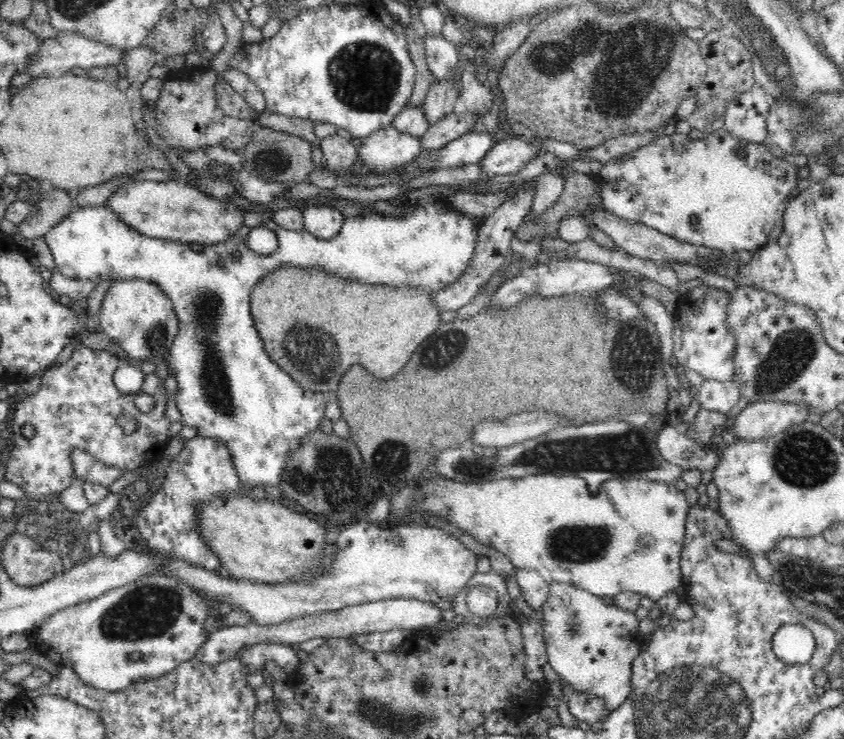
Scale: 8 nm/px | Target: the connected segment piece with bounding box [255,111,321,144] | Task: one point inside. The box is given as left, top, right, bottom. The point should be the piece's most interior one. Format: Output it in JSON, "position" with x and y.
{"position":[303,128]}

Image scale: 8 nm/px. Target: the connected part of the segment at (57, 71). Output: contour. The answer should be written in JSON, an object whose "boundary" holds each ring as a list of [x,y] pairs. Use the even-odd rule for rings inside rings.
{"boundary":[[[75,32],[58,33],[56,38],[46,38],[40,43],[37,53],[33,56],[25,72],[28,72],[28,74],[34,77],[45,75],[58,78],[76,67],[89,69],[106,65],[115,66],[122,62],[124,53],[124,48],[110,46],[109,44],[105,44],[105,42],[96,42]]]}

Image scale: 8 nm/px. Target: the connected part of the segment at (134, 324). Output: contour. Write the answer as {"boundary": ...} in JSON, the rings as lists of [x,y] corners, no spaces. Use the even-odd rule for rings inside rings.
{"boundary":[[[118,280],[111,283],[100,308],[99,326],[134,360],[154,360],[165,354],[179,332],[178,315],[163,290],[149,280]]]}

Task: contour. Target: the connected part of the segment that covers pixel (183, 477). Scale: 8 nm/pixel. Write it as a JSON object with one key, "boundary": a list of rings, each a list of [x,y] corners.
{"boundary":[[[196,436],[186,441],[171,465],[165,469],[161,488],[154,494],[146,495],[144,506],[138,512],[136,526],[143,546],[147,546],[151,553],[182,559],[209,571],[220,568],[220,557],[202,539],[196,521],[198,504],[214,496],[230,496],[239,492],[239,476],[230,451],[221,440]]]}

